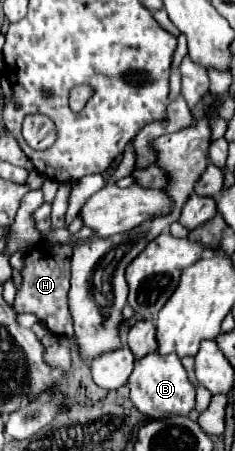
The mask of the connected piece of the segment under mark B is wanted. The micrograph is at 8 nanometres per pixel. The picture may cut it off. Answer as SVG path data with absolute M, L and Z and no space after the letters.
M155 351L147 353L143 359L135 359L127 385L131 389L133 405L149 419L189 415L189 411L195 407L195 387L177 355L161 355Z

